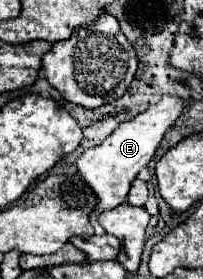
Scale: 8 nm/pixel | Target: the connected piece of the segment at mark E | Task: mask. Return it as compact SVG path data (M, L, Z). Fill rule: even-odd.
M164 96L158 104L150 106L148 110L140 112L136 118L124 122L122 126L118 126L100 146L88 148L76 162L80 178L90 186L90 190L96 194L98 202L96 208L90 214L90 222L94 226L94 234L103 235L104 228L98 224L98 214L106 212L106 210L114 210L116 206L126 202L126 196L130 192L130 186L136 178L136 174L148 166L148 162L152 160L156 148L160 146L162 136L166 134L166 130L178 120L178 116L184 112L184 102L178 96Z

